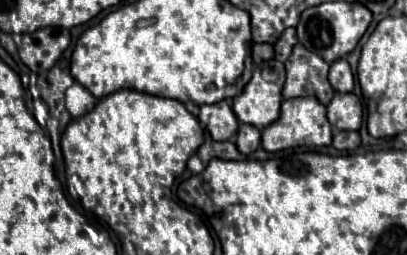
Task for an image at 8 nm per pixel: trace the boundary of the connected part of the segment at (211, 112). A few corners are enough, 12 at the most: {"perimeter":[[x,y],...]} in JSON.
{"perimeter":[[226,100],[200,106],[198,120],[214,140],[236,136],[238,118]]}

